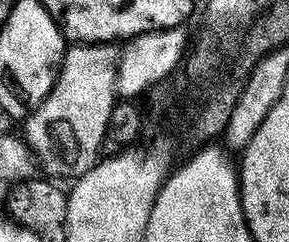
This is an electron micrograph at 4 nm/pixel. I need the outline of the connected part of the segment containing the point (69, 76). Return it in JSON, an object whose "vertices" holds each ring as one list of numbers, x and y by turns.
{"vertices":[[73,43,64,49,64,61,60,63,60,73,48,96,23,121,22,135,36,156,39,167,44,168,49,177,72,176,78,178,86,174,101,159,106,130,114,106,118,102,116,91,116,65,118,52,111,43,78,44]]}

